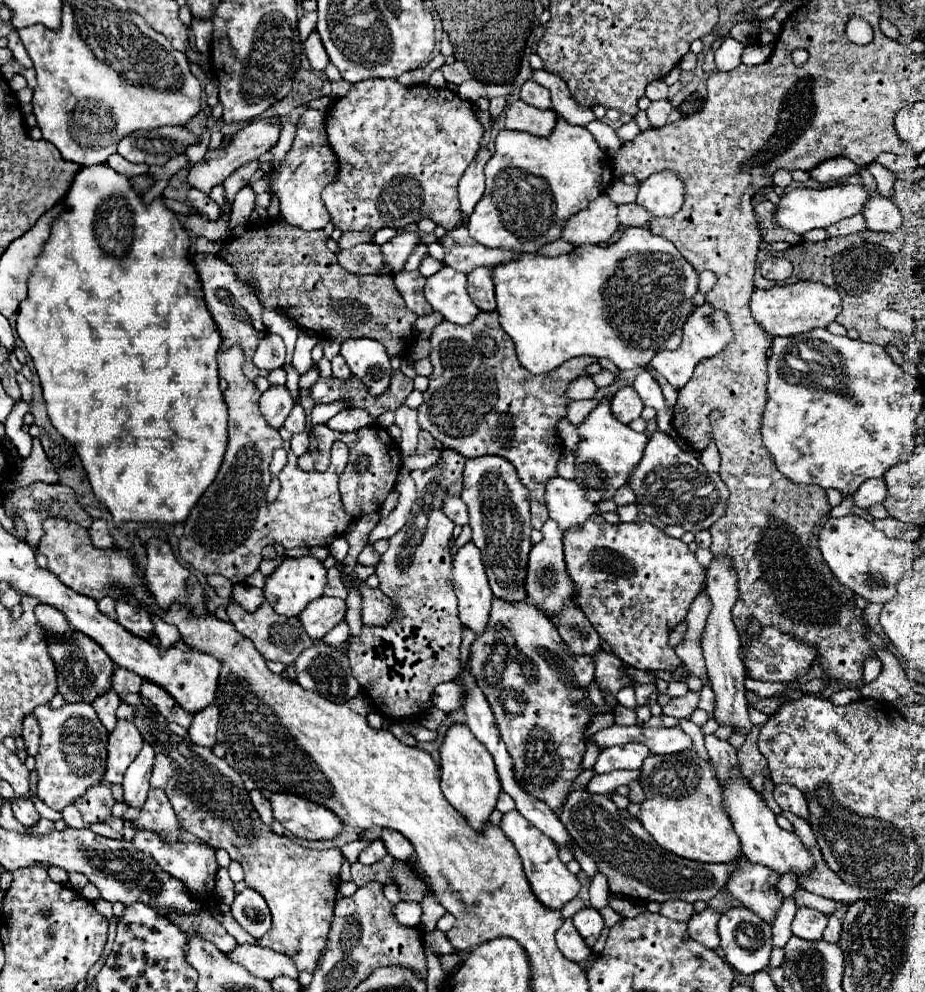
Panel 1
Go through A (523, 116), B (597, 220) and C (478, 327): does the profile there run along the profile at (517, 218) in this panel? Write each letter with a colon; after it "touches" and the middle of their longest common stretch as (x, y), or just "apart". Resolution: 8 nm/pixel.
A: touches (534, 134)
B: touches (578, 212)
C: apart

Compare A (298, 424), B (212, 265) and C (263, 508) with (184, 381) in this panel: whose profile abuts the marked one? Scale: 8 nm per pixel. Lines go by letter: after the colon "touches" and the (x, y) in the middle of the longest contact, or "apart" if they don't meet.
A: apart
B: touches (203, 299)
C: touches (222, 459)

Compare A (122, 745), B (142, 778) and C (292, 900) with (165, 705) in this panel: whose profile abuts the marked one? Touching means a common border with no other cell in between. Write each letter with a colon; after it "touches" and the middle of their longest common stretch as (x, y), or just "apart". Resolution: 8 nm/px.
A: apart
B: apart
C: touches (169, 720)

